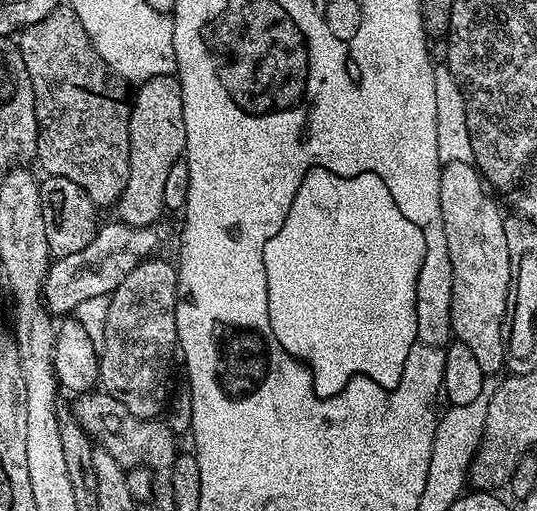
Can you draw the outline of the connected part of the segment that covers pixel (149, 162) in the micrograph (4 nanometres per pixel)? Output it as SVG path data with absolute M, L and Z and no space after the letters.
M167 74L139 83L130 105L130 176L114 213L128 226L150 226L159 223L160 214L165 213L162 192L166 189L166 175L184 156L186 124L179 77Z

